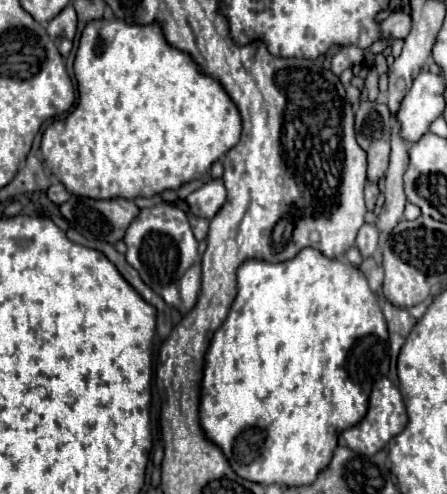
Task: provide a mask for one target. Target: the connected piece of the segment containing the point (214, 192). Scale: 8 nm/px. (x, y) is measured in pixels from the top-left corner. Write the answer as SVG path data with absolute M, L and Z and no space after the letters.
M208 180L200 190L186 198L190 210L206 220L212 220L226 202L226 188L222 180Z

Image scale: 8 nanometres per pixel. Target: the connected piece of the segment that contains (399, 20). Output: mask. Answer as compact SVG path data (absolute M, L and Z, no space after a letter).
M390 12L382 22L382 40L396 40L408 36L412 28L412 16L406 12Z

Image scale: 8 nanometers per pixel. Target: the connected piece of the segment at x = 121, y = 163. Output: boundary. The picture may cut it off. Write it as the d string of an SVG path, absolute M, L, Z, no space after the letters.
M94 20L90 22L80 38L80 46L76 52L76 62L74 62L74 72L76 72L76 82L78 82L78 92L80 92L80 100L78 106L74 108L74 112L70 112L64 120L56 120L52 122L44 136L42 136L42 156L44 156L44 164L46 168L66 186L66 190L70 194L76 196L84 196L84 198L94 198L94 200L112 200L112 198L126 198L126 200L134 200L138 196L156 196L162 194L166 190L178 190L182 184L202 178L204 174L208 174L210 166L224 156L232 146L238 144L240 140L240 132L242 132L242 124L240 124L240 114L238 108L234 106L234 102L228 98L228 94L224 92L224 88L212 80L210 76L204 76L198 66L192 62L192 58L176 48L172 48L170 44L166 44L166 40L162 38L160 26L158 24L150 24L150 26L130 26L124 24L122 20L112 20L112 22L104 22L104 20Z

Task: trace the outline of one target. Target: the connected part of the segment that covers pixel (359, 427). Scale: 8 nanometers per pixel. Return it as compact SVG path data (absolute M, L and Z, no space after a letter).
M380 378L370 392L370 404L368 404L368 414L364 416L364 420L348 430L342 432L348 448L352 448L354 452L364 452L364 456L372 456L372 452L378 452L380 448L384 448L384 444L396 436L398 432L404 430L408 418L406 418L406 408L400 396L400 390L388 380L388 378Z

